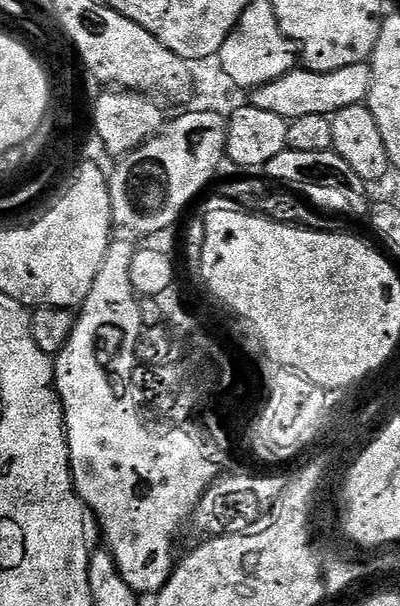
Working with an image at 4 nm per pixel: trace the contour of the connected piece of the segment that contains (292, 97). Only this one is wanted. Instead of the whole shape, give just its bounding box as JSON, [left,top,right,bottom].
[249,62,371,122]

